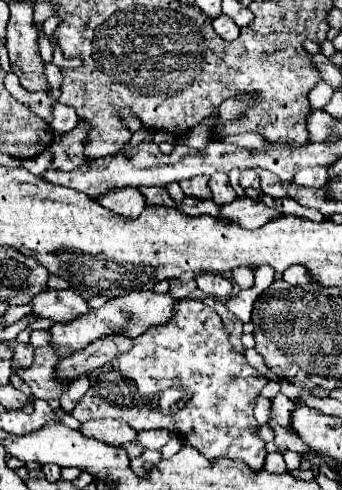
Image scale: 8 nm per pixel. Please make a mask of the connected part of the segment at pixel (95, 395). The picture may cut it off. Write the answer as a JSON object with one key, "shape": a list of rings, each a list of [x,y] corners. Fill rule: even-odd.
{"shape":[[[182,298],[174,310],[174,318],[162,326],[154,326],[134,338],[134,346],[130,352],[118,356],[112,364],[106,364],[94,370],[90,376],[90,390],[72,410],[72,416],[80,422],[90,422],[98,418],[118,418],[128,422],[136,432],[152,430],[152,428],[166,428],[170,432],[180,432],[184,444],[194,446],[206,458],[234,458],[244,460],[252,470],[264,468],[266,448],[264,442],[256,434],[256,418],[252,414],[254,400],[260,394],[262,386],[268,382],[266,376],[256,372],[248,362],[246,356],[234,352],[228,342],[226,330],[222,326],[220,316],[214,308],[206,306],[200,298]],[[166,390],[180,390],[180,398],[176,402],[160,402],[162,392]]]}

